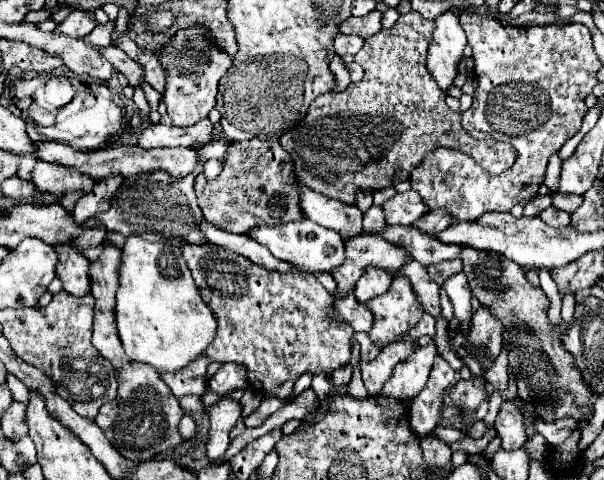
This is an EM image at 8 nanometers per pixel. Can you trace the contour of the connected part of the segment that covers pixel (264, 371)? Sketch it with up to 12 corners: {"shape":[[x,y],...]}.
{"shape":[[215,244],[183,258],[217,316],[195,364],[161,376],[203,394],[211,362],[275,396],[351,358],[353,328],[301,272]]}

